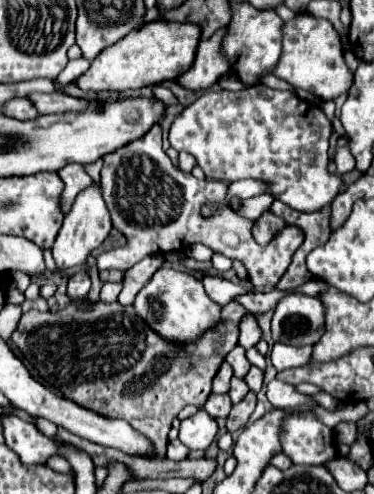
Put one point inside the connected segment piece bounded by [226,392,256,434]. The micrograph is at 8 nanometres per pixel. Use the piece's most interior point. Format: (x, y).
(241, 412)

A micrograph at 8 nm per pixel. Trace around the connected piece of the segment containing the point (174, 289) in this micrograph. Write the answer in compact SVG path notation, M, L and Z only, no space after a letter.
M168 266L154 272L150 282L138 292L134 308L138 316L150 324L152 330L158 330L158 334L164 334L164 338L170 338L178 344L192 342L194 338L202 336L202 332L220 322L220 306L206 296L202 280L184 270Z

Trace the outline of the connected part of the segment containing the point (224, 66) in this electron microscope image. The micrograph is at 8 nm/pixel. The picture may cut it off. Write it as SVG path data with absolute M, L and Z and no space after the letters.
M222 26L208 40L200 42L194 66L178 78L178 82L184 88L190 88L190 90L210 88L230 70L230 64L226 62L226 58L222 54L222 40L226 36L226 30L228 30L228 26Z

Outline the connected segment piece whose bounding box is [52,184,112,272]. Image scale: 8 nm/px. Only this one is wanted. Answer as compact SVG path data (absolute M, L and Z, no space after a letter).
M92 184L90 188L86 188L84 192L78 194L72 210L66 214L64 224L52 244L52 256L54 256L56 268L62 272L72 266L82 266L86 262L86 256L104 242L104 238L108 236L110 230L112 230L112 222L110 222L110 214L106 212L106 204L102 202L100 186Z

